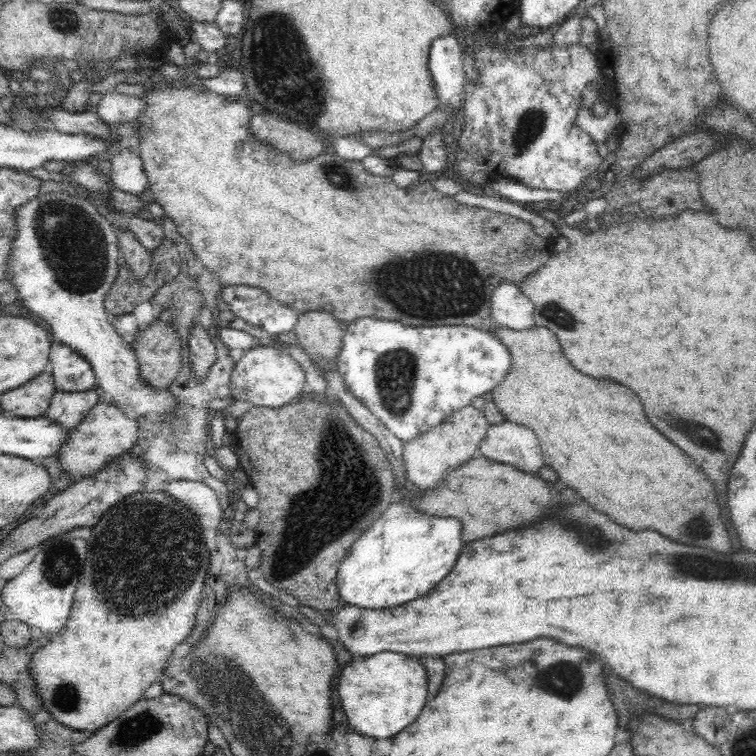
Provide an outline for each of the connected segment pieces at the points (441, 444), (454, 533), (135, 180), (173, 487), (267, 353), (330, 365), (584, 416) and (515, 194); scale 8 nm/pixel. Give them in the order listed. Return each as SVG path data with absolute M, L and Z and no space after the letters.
M471 405L464 406L462 410L447 414L424 434L403 442L403 464L408 480L422 491L441 483L450 471L479 455L479 444L486 436L489 425L483 411Z
M404 500L394 502L382 518L378 518L362 538L350 548L350 554L344 558L336 577L336 584L341 599L346 604L367 608L368 610L380 610L380 608L392 608L406 604L414 598L426 596L455 565L459 554L466 545L462 540L462 523L454 517L440 518L425 512L416 512L411 504Z
M116 145L110 147L107 152L111 162L113 188L148 197L148 177L140 155L132 149L118 149Z
M173 480L163 491L190 510L203 529L220 530L222 524L229 522L229 512L221 507L218 495L206 483Z
M260 345L248 348L235 362L229 382L230 394L236 401L252 403L264 408L280 408L290 404L303 389L307 388L305 372L289 355L272 346Z
M310 310L299 313L293 332L299 344L322 374L336 372L338 352L342 348L344 327L330 312Z
M496 324L492 335L510 350L511 356L508 374L491 390L492 402L506 421L534 431L545 465L557 472L562 484L576 490L602 514L608 514L618 524L632 530L652 528L676 542L712 548L716 552L732 550L712 482L706 480L704 472L680 448L668 442L646 420L642 404L630 388L608 378L590 378L572 368L572 364L564 358L556 336L544 326L536 325L536 328L517 332Z
M496 178L494 180L493 189L500 192L502 196L506 196L509 202L516 202L516 204L527 205L529 202L547 201L563 201L563 195L567 192L554 192L553 190L530 188L525 184L520 184L510 178Z

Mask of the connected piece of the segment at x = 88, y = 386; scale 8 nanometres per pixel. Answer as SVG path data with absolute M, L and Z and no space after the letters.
M52 341L49 364L58 392L84 392L95 388L95 374L92 367L69 346Z

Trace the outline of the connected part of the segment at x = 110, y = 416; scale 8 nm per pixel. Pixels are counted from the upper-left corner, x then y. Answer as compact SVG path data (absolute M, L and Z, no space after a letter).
M98 403L67 434L65 443L60 447L56 457L60 463L60 468L68 476L94 476L98 470L104 468L104 464L118 454L130 453L130 449L137 444L138 425L134 419L129 419L119 408L110 403Z

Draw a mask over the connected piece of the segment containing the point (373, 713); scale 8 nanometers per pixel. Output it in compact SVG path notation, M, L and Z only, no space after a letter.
M382 651L355 659L340 668L334 687L350 726L365 737L392 738L420 714L429 696L426 669L418 658Z

